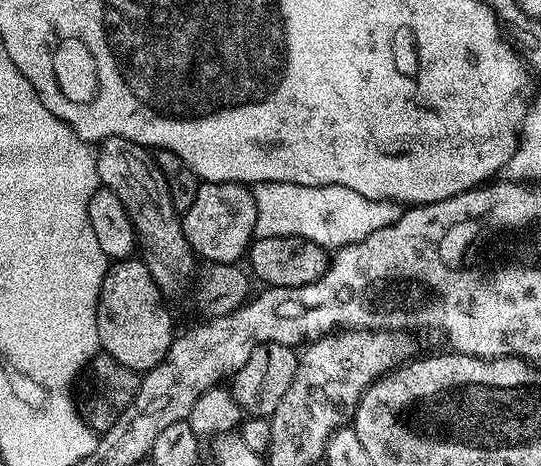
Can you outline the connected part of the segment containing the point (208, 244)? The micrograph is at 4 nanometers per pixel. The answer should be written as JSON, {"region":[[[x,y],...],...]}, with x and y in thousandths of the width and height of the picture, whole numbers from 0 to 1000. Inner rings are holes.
{"region":[[[372,393],[351,451],[336,457],[349,534],[396,567],[438,564],[460,539],[473,496],[473,436],[466,403],[449,395]]]}

